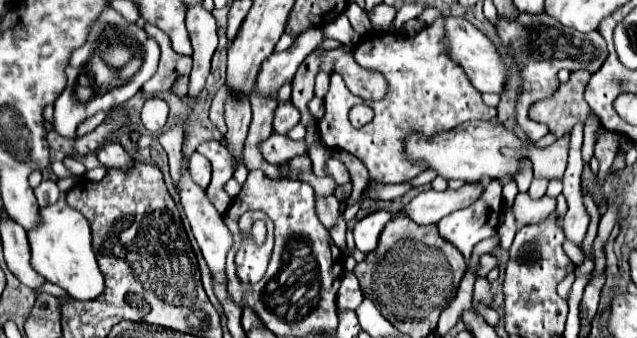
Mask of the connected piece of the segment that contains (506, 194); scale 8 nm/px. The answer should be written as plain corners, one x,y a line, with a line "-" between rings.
509,180
505,186
503,186
503,204
505,204
505,208
511,208
513,206
513,200
515,200
515,196
517,196
517,184
513,182
513,180

